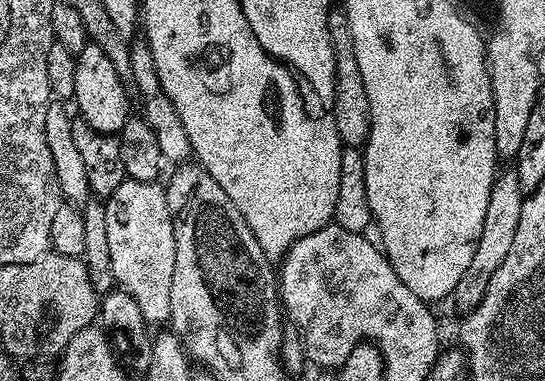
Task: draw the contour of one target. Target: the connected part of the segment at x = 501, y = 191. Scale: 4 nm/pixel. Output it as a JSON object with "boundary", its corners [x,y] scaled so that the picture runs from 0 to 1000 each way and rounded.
{"boundary":[[[941,444],[917,446],[908,465],[908,480],[897,507],[897,549],[890,549],[890,591],[883,591],[883,627],[875,633],[875,664],[868,664],[868,685],[861,685],[861,706],[839,738],[831,766],[831,787],[844,806],[844,819],[855,822],[890,780],[890,759],[897,759],[897,738],[905,717],[912,717],[912,696],[927,685],[934,651],[941,646],[941,619],[949,614],[949,580],[956,580],[956,538],[963,504],[952,457]]]}

